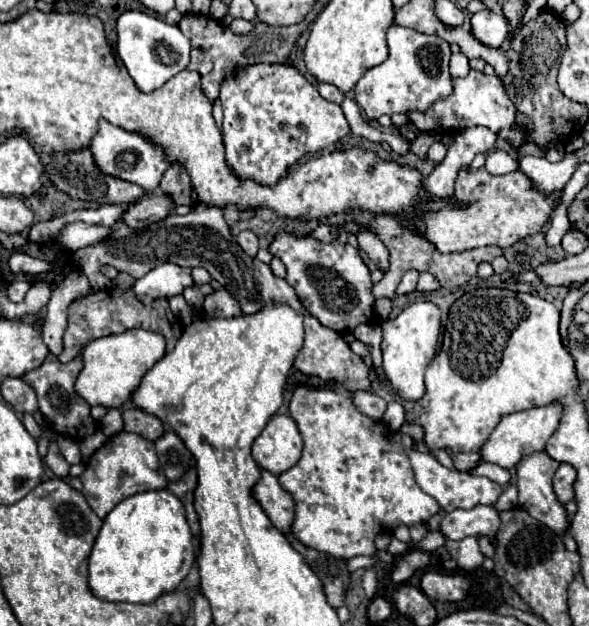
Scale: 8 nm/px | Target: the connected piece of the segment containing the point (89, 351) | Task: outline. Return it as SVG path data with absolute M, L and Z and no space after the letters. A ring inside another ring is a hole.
M140 327L128 329L120 335L94 339L86 345L82 353L84 369L80 371L80 377L76 381L76 391L80 393L80 397L88 401L88 405L102 405L106 409L122 407L140 385L144 373L148 373L148 369L152 369L164 355L166 355L164 335Z

